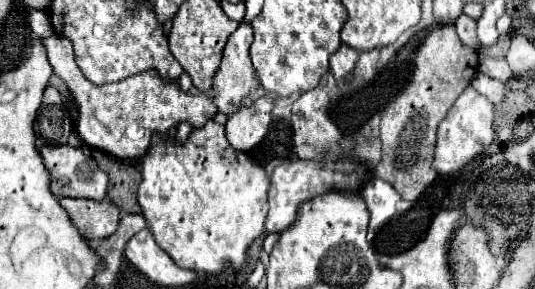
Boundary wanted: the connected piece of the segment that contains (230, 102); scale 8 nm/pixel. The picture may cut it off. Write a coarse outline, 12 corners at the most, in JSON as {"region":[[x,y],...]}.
{"region":[[248,23],[228,37],[212,83],[212,101],[236,113],[260,83],[248,55]]}

